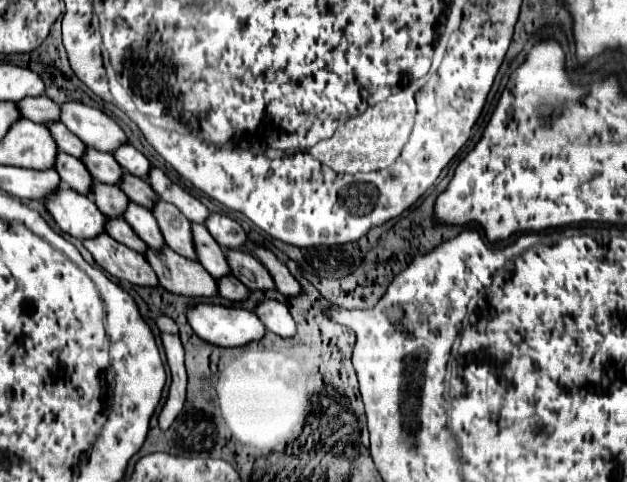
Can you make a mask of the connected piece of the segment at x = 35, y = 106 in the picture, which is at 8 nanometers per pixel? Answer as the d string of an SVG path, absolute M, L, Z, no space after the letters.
M29 97L21 99L17 103L17 109L21 111L23 117L27 117L33 123L49 123L49 121L59 121L59 105L53 103L49 97Z

